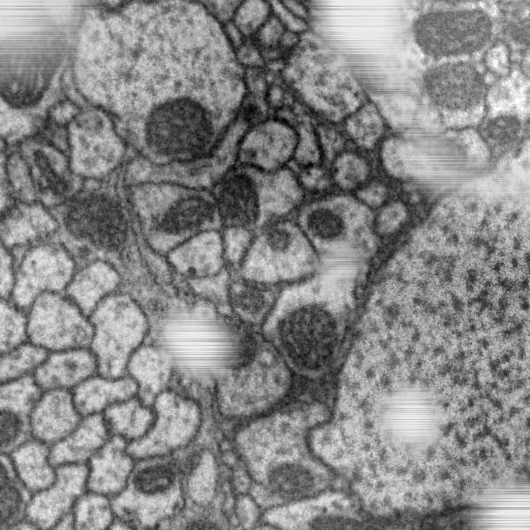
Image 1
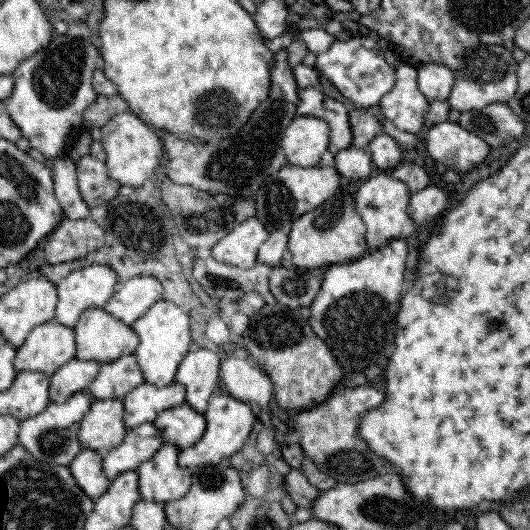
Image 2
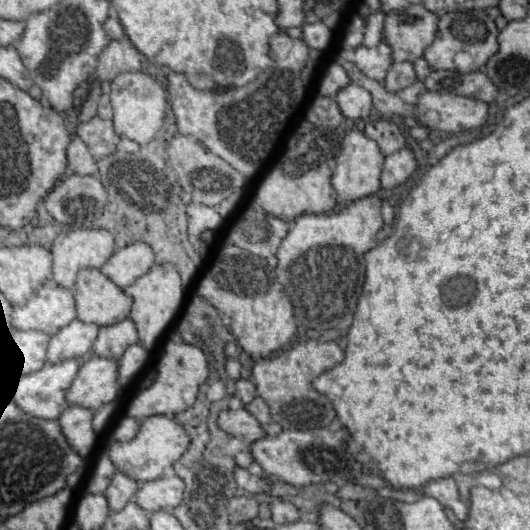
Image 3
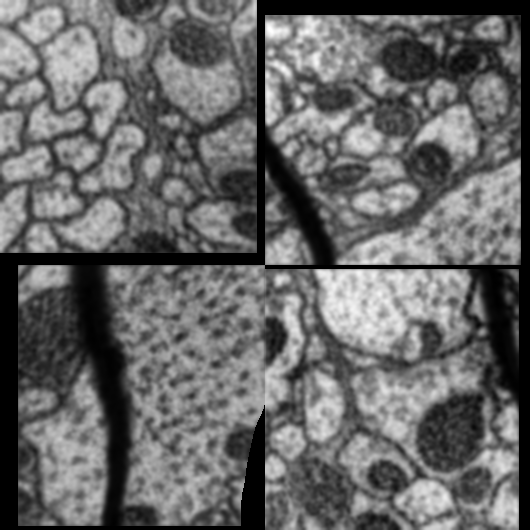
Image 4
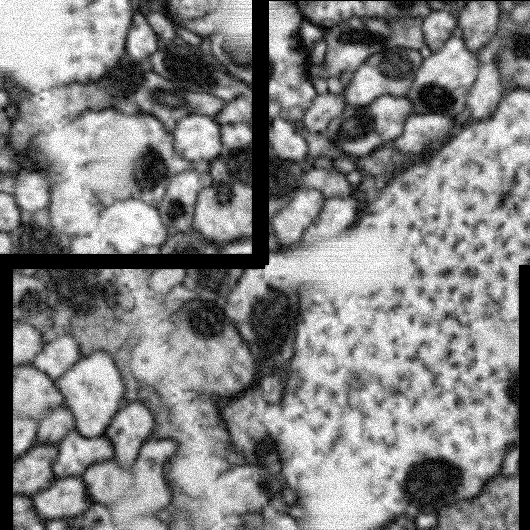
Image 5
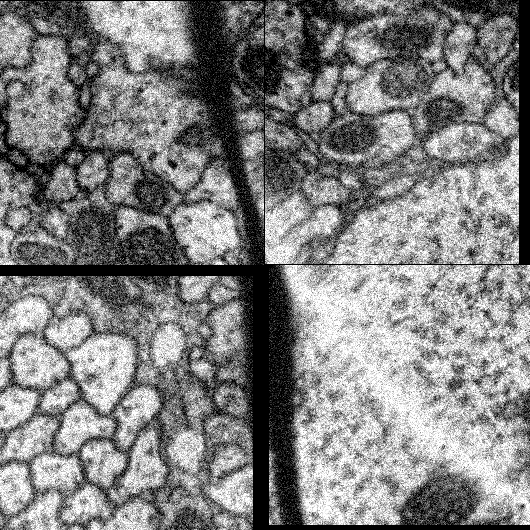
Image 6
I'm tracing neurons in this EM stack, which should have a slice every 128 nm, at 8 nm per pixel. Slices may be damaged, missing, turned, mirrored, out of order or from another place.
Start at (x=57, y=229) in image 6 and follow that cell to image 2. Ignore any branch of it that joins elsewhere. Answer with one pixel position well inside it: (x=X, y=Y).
(x=74, y=206)

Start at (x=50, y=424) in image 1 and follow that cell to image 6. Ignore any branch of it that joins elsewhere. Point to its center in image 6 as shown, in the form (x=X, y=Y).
(x=36, y=439)

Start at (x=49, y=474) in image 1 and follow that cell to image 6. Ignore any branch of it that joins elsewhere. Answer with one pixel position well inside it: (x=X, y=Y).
(x=11, y=482)

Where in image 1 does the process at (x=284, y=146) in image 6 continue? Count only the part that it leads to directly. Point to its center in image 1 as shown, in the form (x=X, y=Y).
(x=350, y=171)

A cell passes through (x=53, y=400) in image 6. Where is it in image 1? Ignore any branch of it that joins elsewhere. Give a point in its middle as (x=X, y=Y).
(x=66, y=369)

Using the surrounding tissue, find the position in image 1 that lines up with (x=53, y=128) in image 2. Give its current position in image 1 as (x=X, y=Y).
(x=14, y=123)

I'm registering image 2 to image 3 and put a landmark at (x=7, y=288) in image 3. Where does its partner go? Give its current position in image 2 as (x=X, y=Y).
(x=5, y=344)

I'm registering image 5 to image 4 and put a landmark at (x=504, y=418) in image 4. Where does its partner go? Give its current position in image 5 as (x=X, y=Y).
(x=189, y=133)

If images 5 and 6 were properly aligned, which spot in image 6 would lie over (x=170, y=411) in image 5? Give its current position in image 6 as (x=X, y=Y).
(x=188, y=385)

